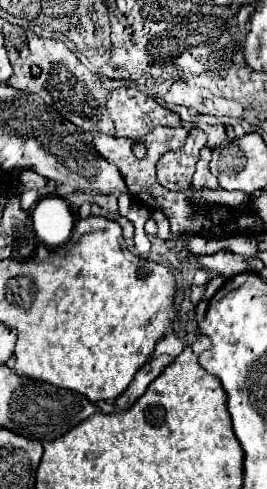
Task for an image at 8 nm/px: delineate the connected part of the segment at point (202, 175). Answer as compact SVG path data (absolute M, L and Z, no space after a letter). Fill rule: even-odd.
M204 147L200 152L200 159L196 165L196 171L193 175L192 187L200 189L208 187L209 189L221 189L218 180L210 174L209 163L212 157L212 150Z

